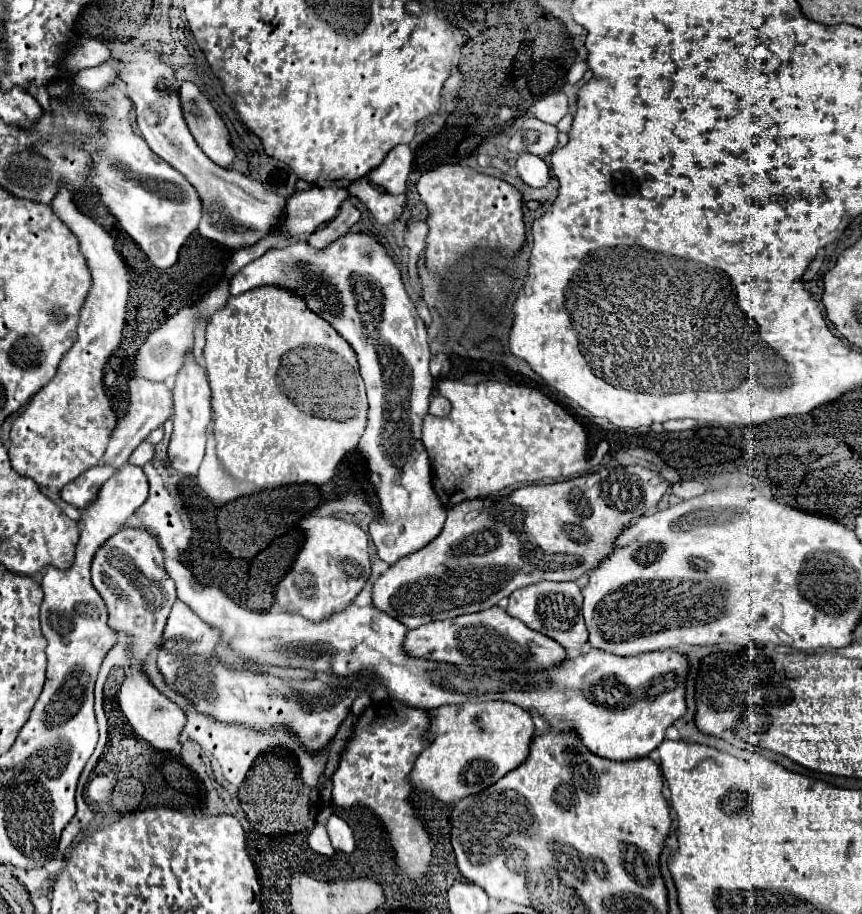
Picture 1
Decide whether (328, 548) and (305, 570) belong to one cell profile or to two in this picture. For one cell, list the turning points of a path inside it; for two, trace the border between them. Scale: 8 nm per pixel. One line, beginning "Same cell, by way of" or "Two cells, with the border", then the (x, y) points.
Same cell, by way of (310, 553)

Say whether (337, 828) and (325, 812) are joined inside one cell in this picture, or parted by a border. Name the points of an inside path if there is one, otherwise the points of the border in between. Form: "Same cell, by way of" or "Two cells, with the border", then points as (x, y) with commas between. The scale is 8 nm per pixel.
Two cells, with the border (334, 813), (327, 820), (326, 827), (328, 830), (328, 835), (330, 836), (330, 841), (334, 846), (335, 852)

